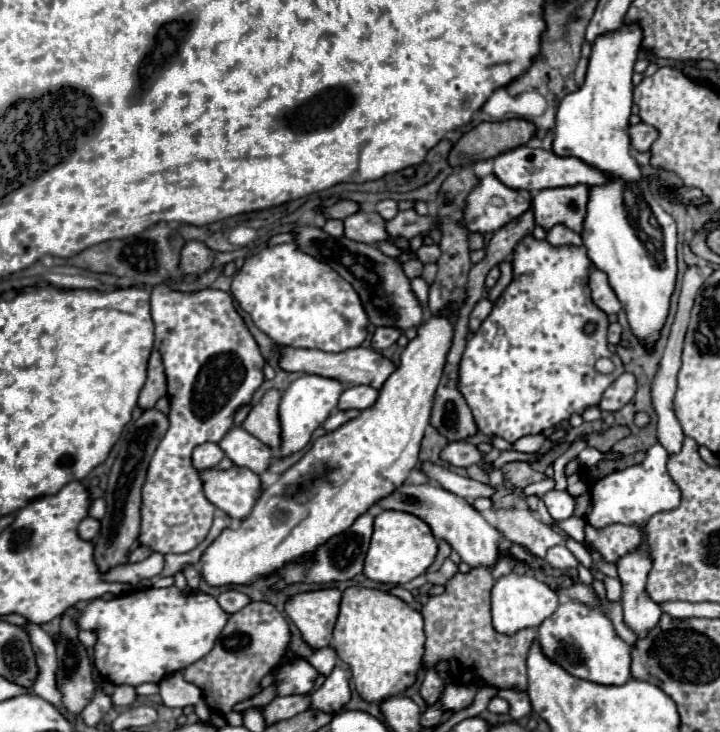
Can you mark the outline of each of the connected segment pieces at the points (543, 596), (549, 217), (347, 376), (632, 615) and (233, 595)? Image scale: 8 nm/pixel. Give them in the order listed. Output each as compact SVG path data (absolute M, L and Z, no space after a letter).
M510 571L502 575L492 587L492 623L498 633L512 635L524 627L538 627L540 621L550 617L558 607L558 593L534 575Z
M586 185L574 187L556 187L542 189L534 193L534 219L544 231L550 231L554 225L564 225L574 233L582 235L582 225L588 211L590 189Z
M278 347L278 365L286 373L308 373L308 375L322 375L328 379L336 379L344 385L372 385L380 389L388 375L396 369L384 355L374 349L348 349L346 353L322 353L318 349L296 349L296 347Z
M646 547L622 557L616 563L616 567L624 587L622 595L624 623L628 629L634 631L638 639L646 639L646 635L658 625L662 617L658 603L654 603L644 589L648 571L652 567L650 559L646 557Z
M224 591L222 593L222 601L220 601L220 607L226 611L226 613L238 613L240 609L244 609L246 605L250 603L250 597L240 593L240 591Z

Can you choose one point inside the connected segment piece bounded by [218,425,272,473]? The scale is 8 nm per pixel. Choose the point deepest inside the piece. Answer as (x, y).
(246, 451)

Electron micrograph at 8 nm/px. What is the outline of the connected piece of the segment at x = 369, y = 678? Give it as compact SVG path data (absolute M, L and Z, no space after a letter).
M348 587L342 593L340 615L330 645L336 649L338 659L348 663L354 687L364 701L380 703L386 697L402 695L416 681L424 641L422 615L400 597L368 587Z

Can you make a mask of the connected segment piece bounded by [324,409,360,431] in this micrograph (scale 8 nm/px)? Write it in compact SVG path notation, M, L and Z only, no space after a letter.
M356 409L336 411L336 413L332 413L332 415L324 421L324 429L326 429L326 431L334 431L334 429L338 429L340 425L344 425L346 421L350 421L350 419L358 417L358 415L360 415L360 411L356 411Z

